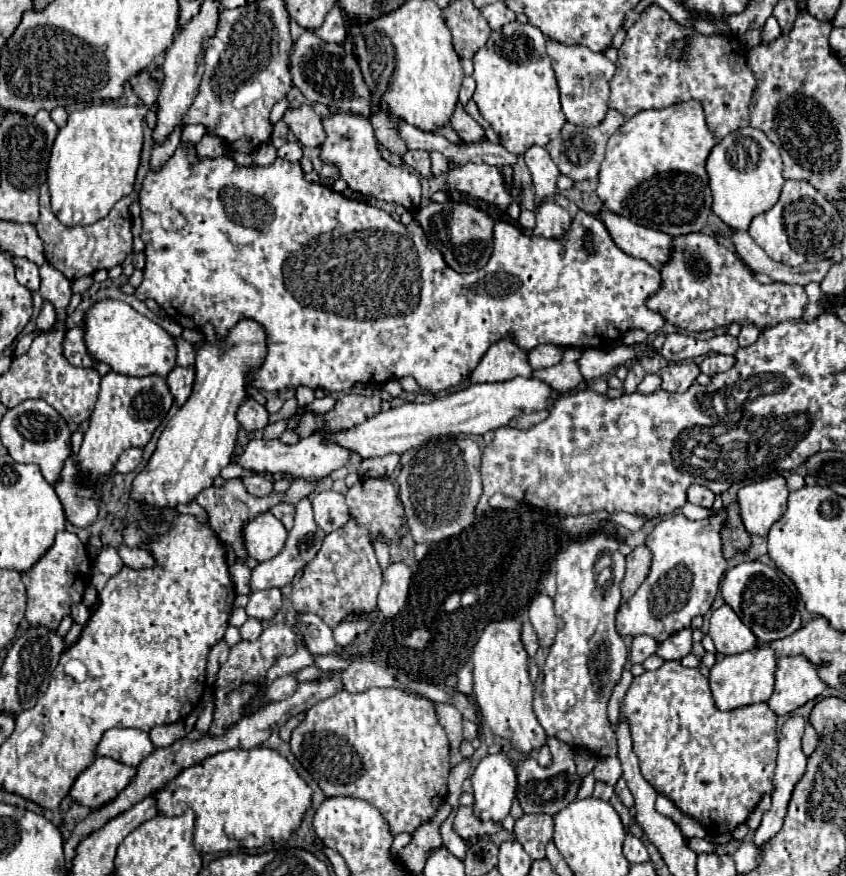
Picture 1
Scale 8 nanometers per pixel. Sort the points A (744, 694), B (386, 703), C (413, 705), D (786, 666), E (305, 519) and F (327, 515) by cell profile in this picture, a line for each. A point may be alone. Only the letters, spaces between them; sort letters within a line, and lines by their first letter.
A
B C
D
E
F

